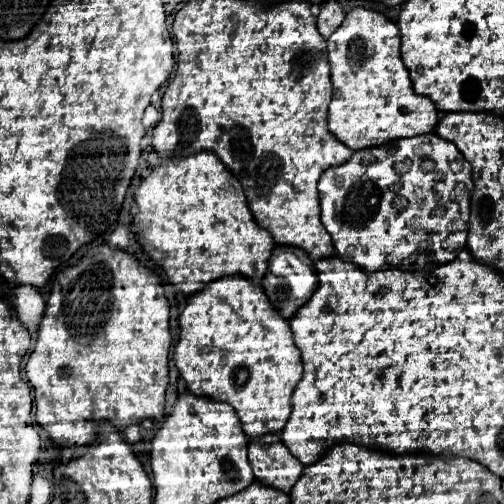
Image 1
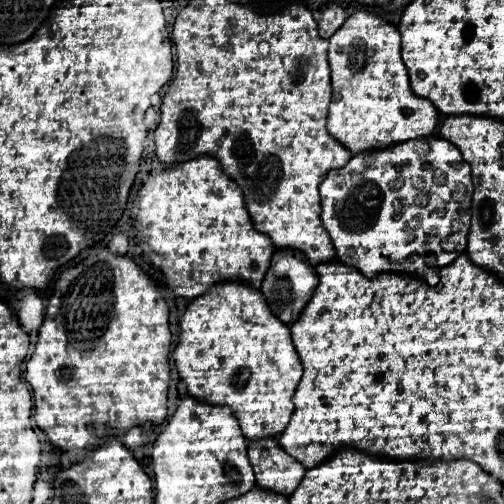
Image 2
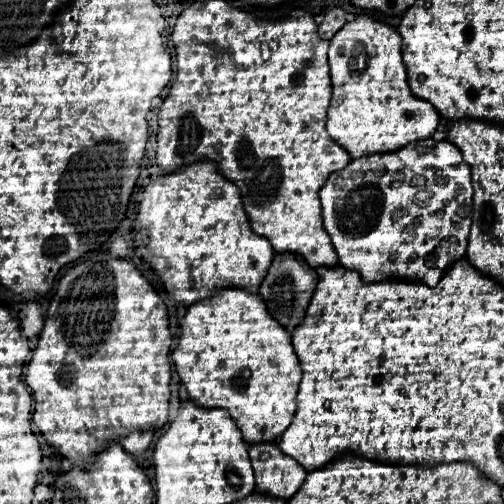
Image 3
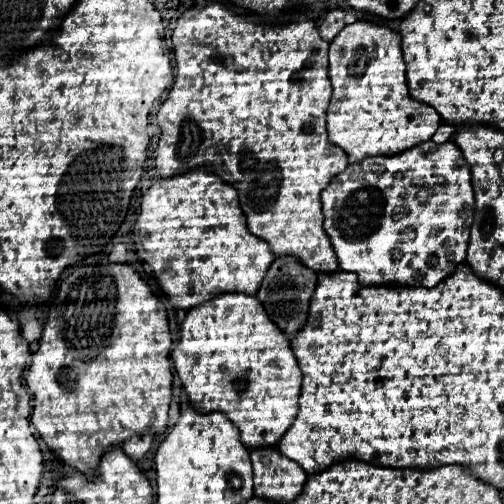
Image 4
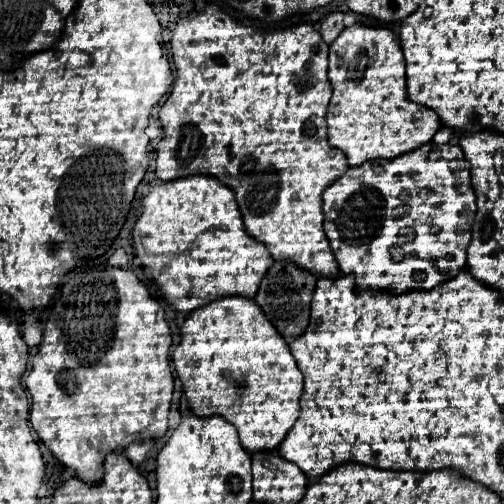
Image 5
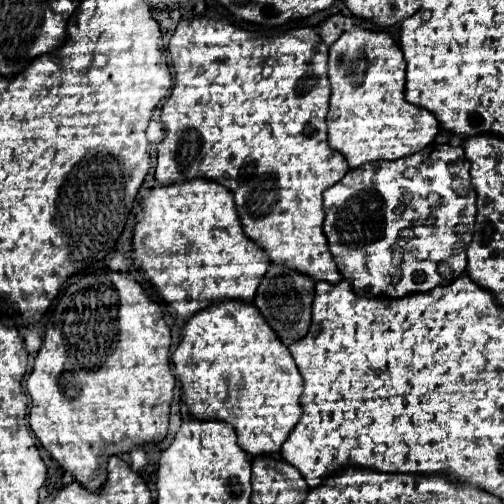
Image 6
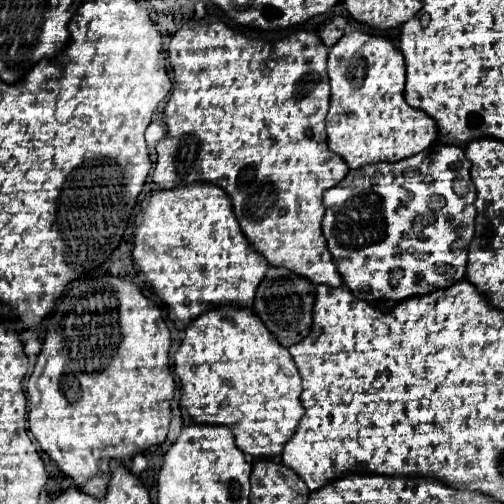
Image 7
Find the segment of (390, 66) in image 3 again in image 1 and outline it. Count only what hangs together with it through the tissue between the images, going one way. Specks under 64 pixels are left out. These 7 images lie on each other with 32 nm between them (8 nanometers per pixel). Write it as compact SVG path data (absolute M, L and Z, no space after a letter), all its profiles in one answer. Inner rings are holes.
M362 6L350 10L346 14L346 20L340 24L340 28L328 38L328 60L330 60L332 84L334 84L334 96L328 112L328 128L350 150L356 152L362 148L382 146L392 140L434 132L440 114L430 98L418 96L414 92L408 68L400 58L398 26L388 18L384 18L380 12L366 10Z

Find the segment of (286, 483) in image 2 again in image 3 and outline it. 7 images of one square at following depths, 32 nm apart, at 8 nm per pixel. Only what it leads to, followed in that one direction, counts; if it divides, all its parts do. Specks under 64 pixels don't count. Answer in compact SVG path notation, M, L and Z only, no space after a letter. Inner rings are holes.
M276 442L250 446L250 460L256 478L256 492L290 500L304 482L306 470L284 456Z

